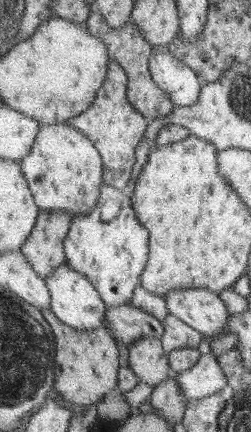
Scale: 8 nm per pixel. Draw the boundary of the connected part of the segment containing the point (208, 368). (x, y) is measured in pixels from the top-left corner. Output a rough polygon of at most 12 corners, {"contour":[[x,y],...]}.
{"contour":[[211,353],[177,380],[188,402],[213,396],[229,379]]}

